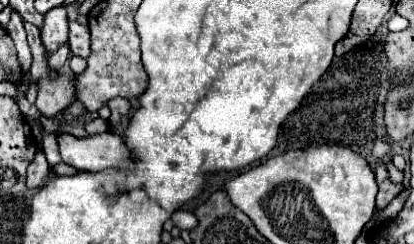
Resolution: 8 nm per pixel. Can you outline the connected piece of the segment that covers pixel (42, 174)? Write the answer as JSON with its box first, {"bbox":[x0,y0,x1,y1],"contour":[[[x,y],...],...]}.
{"bbox":[28,151,50,189],"contour":[[[38,151],[36,157],[32,159],[30,167],[28,167],[28,189],[38,189],[38,187],[42,187],[44,181],[48,179],[48,173],[50,173],[48,161],[46,161],[44,153]]]}

